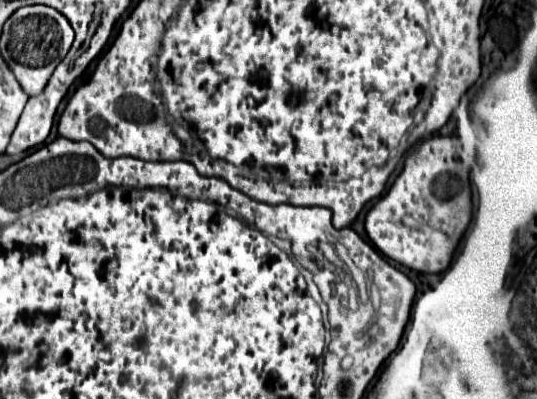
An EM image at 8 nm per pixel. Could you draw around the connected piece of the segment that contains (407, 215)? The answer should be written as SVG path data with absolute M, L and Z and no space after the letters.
M433 136L421 142L407 156L403 172L397 176L389 192L381 196L365 216L365 230L371 242L377 246L377 250L411 270L427 274L443 272L449 266L451 256L471 222L469 170L473 162L475 162L475 150L471 146L465 146L459 136Z

